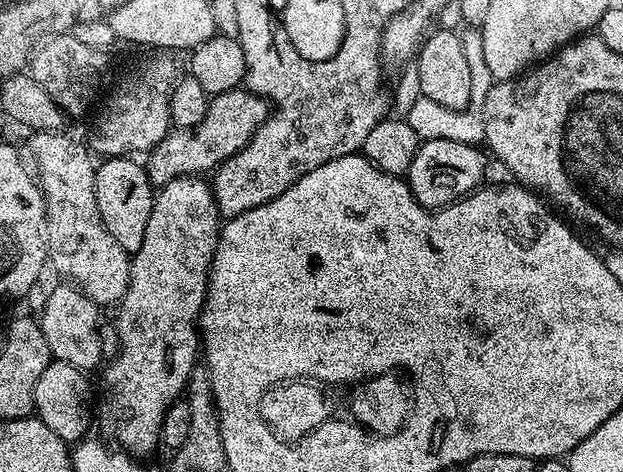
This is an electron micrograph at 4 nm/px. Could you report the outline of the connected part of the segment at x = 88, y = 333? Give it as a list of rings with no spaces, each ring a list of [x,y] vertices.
[[[60,284],[48,294],[44,302],[44,311],[38,314],[42,332],[46,336],[46,344],[50,348],[53,359],[65,361],[85,372],[91,372],[96,365],[101,365],[102,343],[100,340],[101,311],[81,290],[71,284]]]

